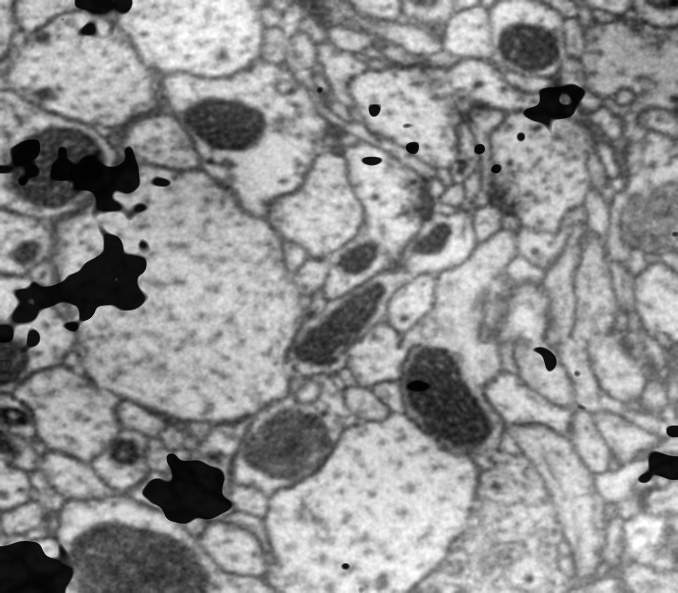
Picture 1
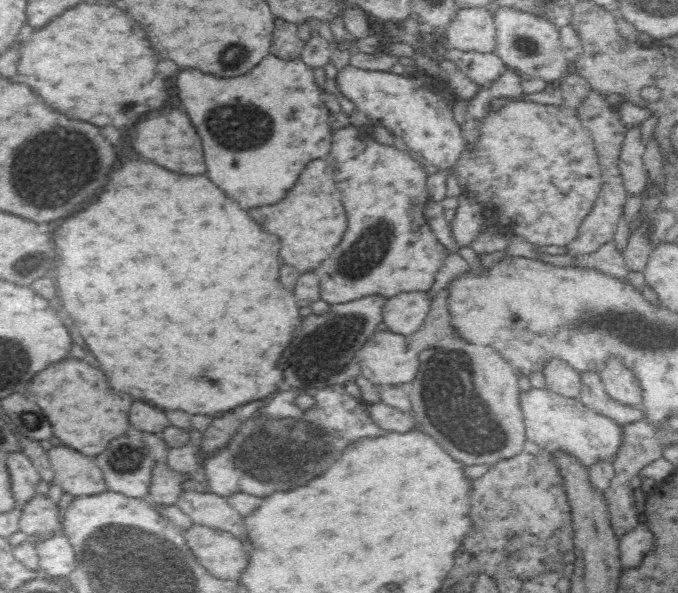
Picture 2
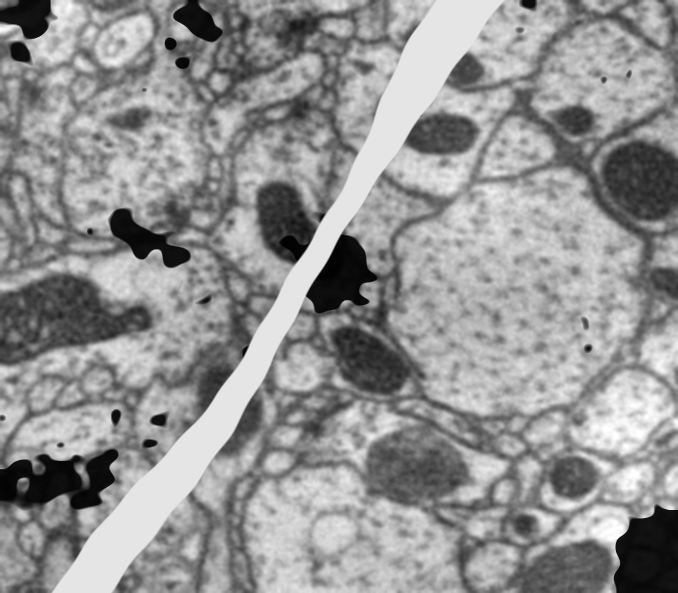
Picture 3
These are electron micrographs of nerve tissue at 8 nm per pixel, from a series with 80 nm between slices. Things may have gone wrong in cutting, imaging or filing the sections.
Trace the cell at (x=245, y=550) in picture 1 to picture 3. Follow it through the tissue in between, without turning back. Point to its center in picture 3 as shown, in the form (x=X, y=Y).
(x=491, y=566)

